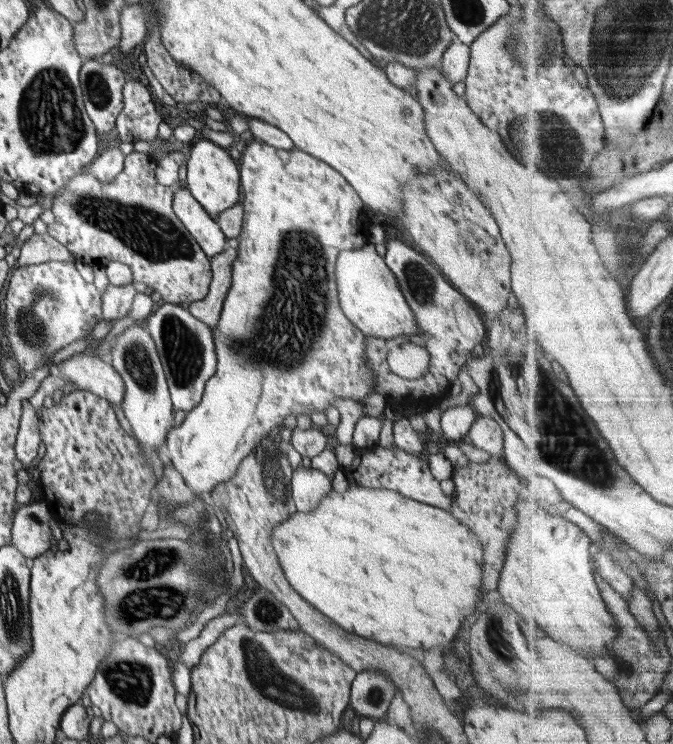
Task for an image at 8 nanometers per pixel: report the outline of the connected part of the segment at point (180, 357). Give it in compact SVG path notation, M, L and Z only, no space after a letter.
M166 302L146 318L143 325L155 342L168 383L173 407L179 413L190 412L203 397L206 383L214 376L217 354L213 331L185 306Z

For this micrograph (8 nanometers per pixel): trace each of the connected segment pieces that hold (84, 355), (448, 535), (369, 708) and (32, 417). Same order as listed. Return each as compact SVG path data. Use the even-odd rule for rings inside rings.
M81 350L54 366L53 372L70 379L80 389L121 406L125 382L108 359Z
M350 484L344 493L331 491L313 508L310 512L293 512L287 520L279 522L273 528L270 543L273 544L276 554L280 559L280 564L289 584L297 590L302 598L313 604L320 612L323 612L335 624L342 629L354 633L357 636L370 641L378 642L388 646L406 646L418 650L419 648L428 651L435 646L442 649L450 649L450 644L454 637L458 635L458 630L462 628L464 620L468 616L474 616L478 610L482 609L482 598L480 598L480 588L482 588L482 571L484 549L476 534L470 527L466 527L450 510L445 511L429 504L421 503L417 500L402 496L399 492L388 489L366 488L356 484Z
M377 670L358 672L352 681L349 706L362 717L372 717L374 720L384 720L382 717L389 709L391 700L396 694L396 687L389 676Z
M23 400L21 422L16 437L15 451L18 460L27 466L38 458L38 448L41 444L40 427L38 427L38 415L29 401Z

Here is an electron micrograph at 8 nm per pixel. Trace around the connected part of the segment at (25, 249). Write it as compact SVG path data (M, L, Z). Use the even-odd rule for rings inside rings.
M34 233L20 248L20 257L16 258L13 268L28 266L29 264L42 264L52 260L74 262L77 256L68 250L61 242L53 239L52 235L39 235Z

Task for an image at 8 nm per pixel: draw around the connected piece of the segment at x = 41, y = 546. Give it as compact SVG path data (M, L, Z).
M46 502L18 505L13 516L12 542L27 559L32 560L52 548L52 530L48 520L54 518Z

